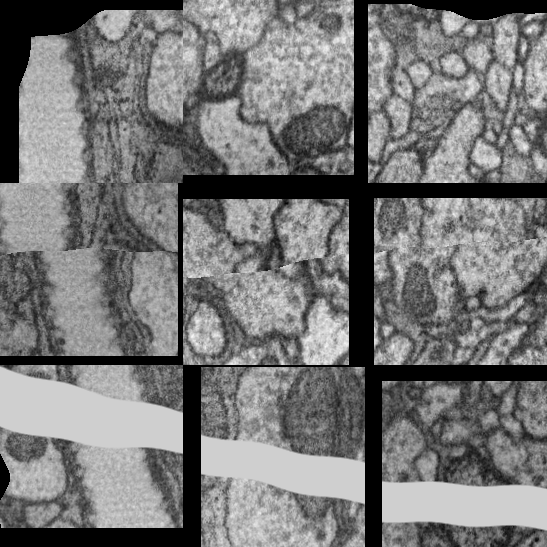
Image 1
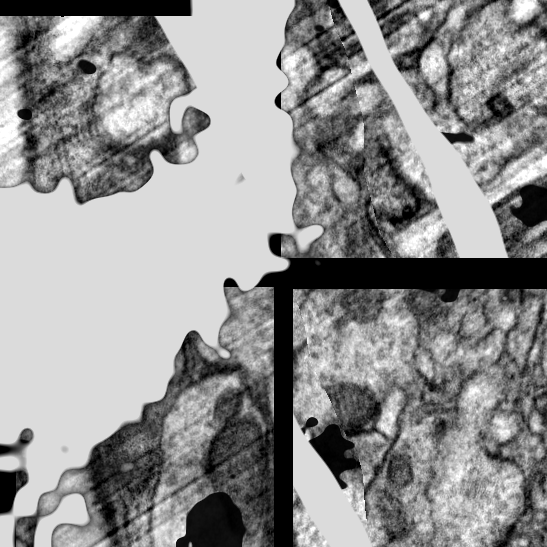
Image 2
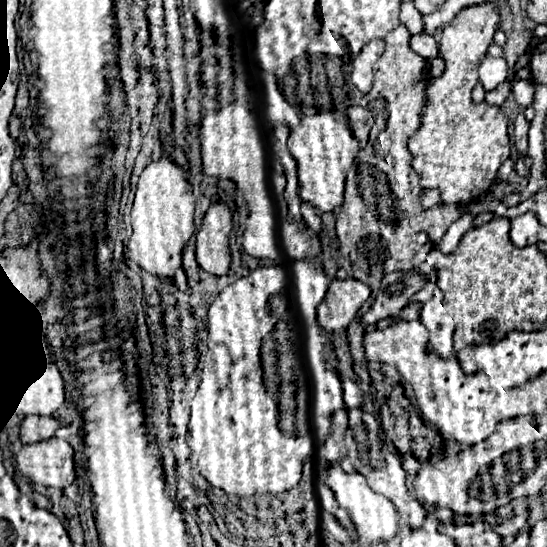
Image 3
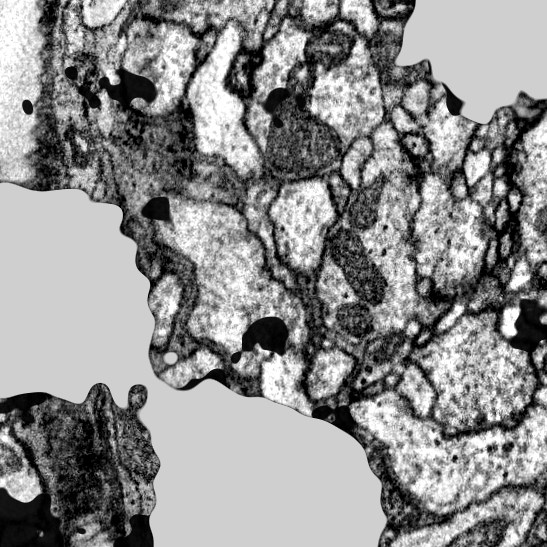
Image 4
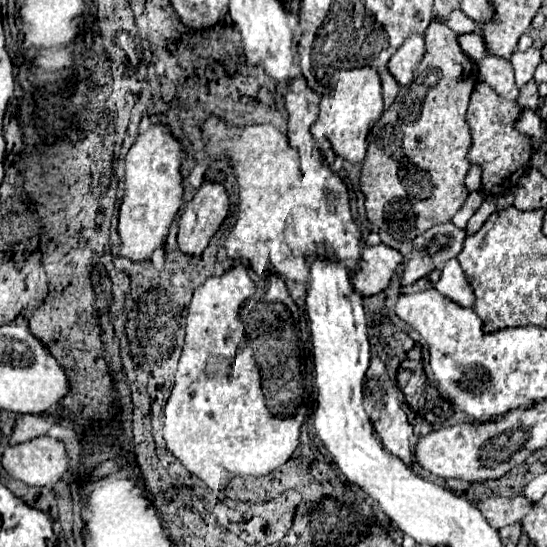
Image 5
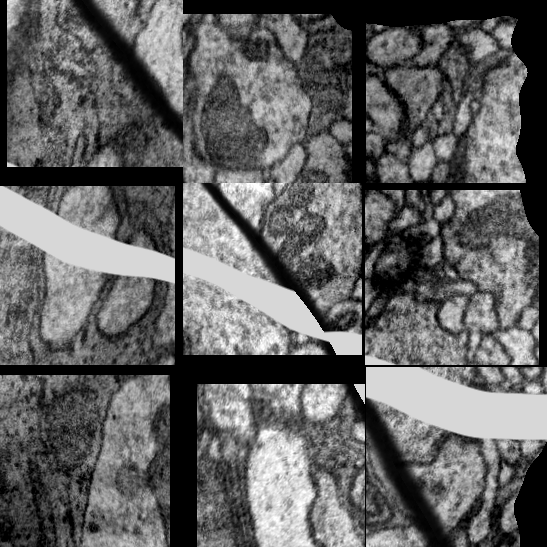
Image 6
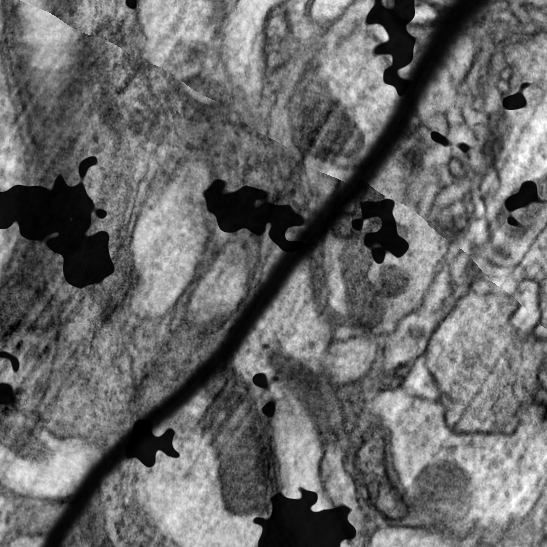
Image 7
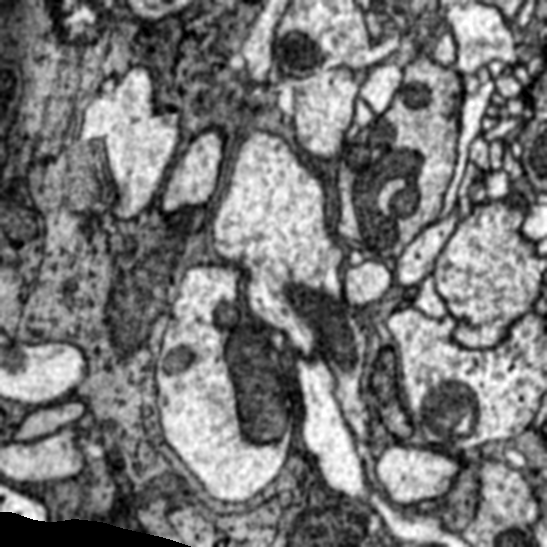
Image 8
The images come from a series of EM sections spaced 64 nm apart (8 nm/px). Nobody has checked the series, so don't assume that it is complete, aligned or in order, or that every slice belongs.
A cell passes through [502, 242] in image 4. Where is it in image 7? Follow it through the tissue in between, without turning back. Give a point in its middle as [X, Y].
[491, 180]

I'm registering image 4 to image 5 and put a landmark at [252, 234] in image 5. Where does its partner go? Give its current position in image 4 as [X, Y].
[217, 315]

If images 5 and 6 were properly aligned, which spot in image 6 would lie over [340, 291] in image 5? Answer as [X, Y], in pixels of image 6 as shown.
[279, 427]

